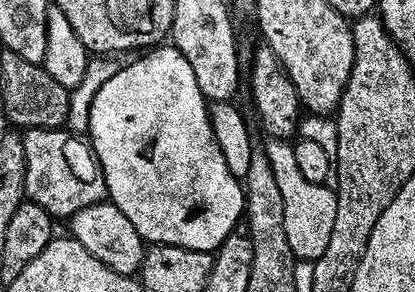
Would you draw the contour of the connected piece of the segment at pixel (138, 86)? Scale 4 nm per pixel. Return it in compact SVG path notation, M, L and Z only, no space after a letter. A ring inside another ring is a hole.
M161 45L148 53L142 54L133 64L122 66L121 71L103 89L99 89L99 97L95 97L95 105L91 105L91 121L89 122L88 138L91 140L94 155L101 163L101 168L107 181L109 199L123 213L127 213L127 221L139 229L142 239L149 245L160 245L162 247L182 247L192 251L216 252L218 247L227 241L227 237L235 230L238 230L240 221L247 211L247 191L242 180L234 177L231 169L227 169L227 157L223 157L223 149L219 149L219 141L213 132L213 126L209 120L210 104L205 95L199 89L199 81L195 81L195 69L172 45Z

